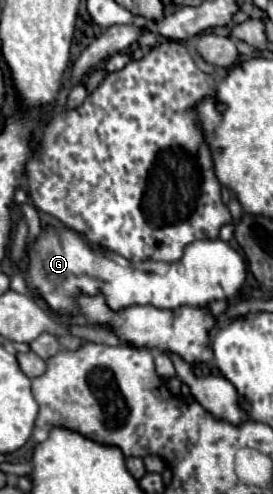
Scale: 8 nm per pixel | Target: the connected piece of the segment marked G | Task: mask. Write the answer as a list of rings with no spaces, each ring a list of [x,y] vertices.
[[[47,227],[45,233],[29,247],[29,267],[25,267],[21,263],[21,271],[25,273],[29,291],[37,289],[41,293],[41,297],[51,305],[51,309],[55,313],[65,311],[71,313],[75,311],[75,295],[81,291],[85,295],[95,295],[97,291],[101,291],[107,297],[107,305],[111,309],[123,309],[129,305],[155,305],[159,309],[177,309],[181,305],[191,305],[191,307],[203,307],[209,305],[217,299],[231,299],[239,293],[239,289],[243,287],[245,279],[247,279],[247,265],[245,259],[239,251],[235,251],[229,243],[221,241],[221,239],[203,239],[203,241],[193,241],[187,249],[181,261],[175,261],[169,265],[169,271],[159,275],[159,273],[147,273],[141,267],[129,263],[129,261],[115,261],[111,257],[103,257],[97,255],[95,251],[91,251],[89,243],[75,231],[71,229],[53,229]]]

